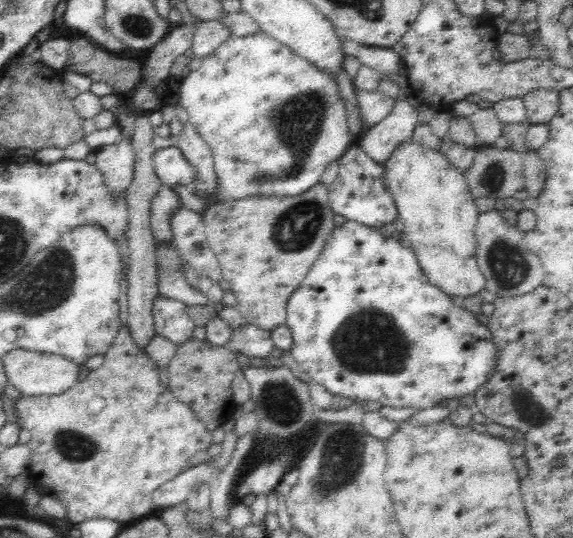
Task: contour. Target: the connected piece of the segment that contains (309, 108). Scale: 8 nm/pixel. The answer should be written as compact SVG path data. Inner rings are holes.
M257 31L249 36L236 36L227 39L217 47L209 56L202 58L202 63L197 70L187 71L180 84L180 98L178 105L185 109L188 121L197 129L197 133L210 146L214 158L215 172L218 180L218 198L223 201L234 201L255 195L261 196L297 196L315 186L321 180L321 175L330 162L337 161L347 150L351 142L351 133L345 115L345 104L339 94L338 84L333 77L313 66L313 63L291 52L289 46L273 39L264 32Z

